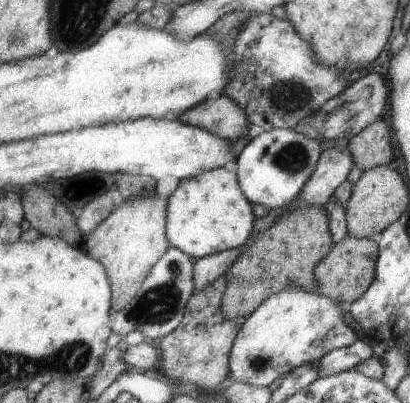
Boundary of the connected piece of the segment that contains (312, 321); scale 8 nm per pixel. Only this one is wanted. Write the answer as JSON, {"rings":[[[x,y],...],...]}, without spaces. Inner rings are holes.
{"rings":[[[288,287],[282,292],[277,292],[251,314],[239,331],[230,354],[230,381],[271,387],[281,376],[288,375],[295,371],[295,368],[306,363],[319,362],[329,352],[358,342],[357,332],[343,320],[343,314],[347,309],[347,305],[331,296],[325,296],[321,290],[309,292],[307,288]]]}

